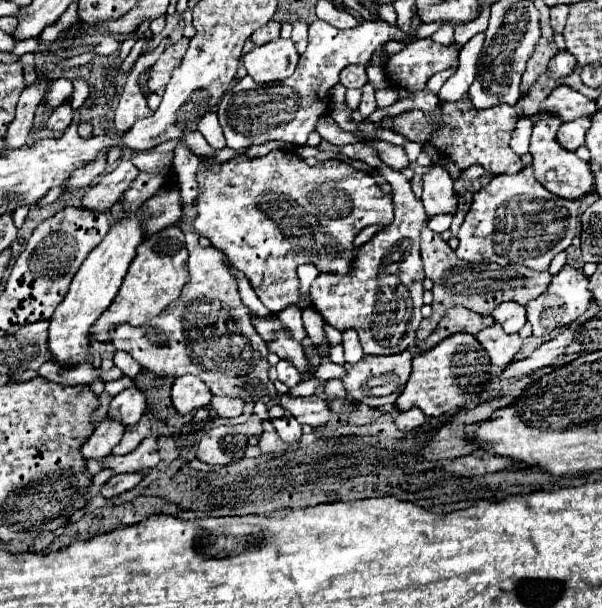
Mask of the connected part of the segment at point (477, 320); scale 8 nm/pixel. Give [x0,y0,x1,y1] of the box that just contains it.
[417,307,493,353]

